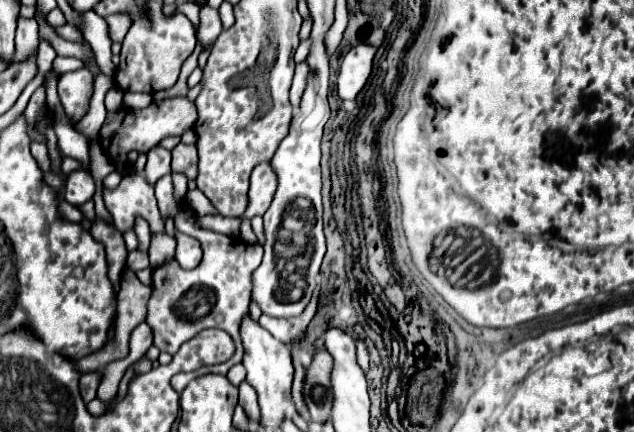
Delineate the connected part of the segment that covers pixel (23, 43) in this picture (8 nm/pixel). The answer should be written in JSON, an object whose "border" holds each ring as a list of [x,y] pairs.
{"border":[[[18,17],[18,29],[16,29],[16,59],[22,61],[38,47],[38,23],[36,19]]]}

